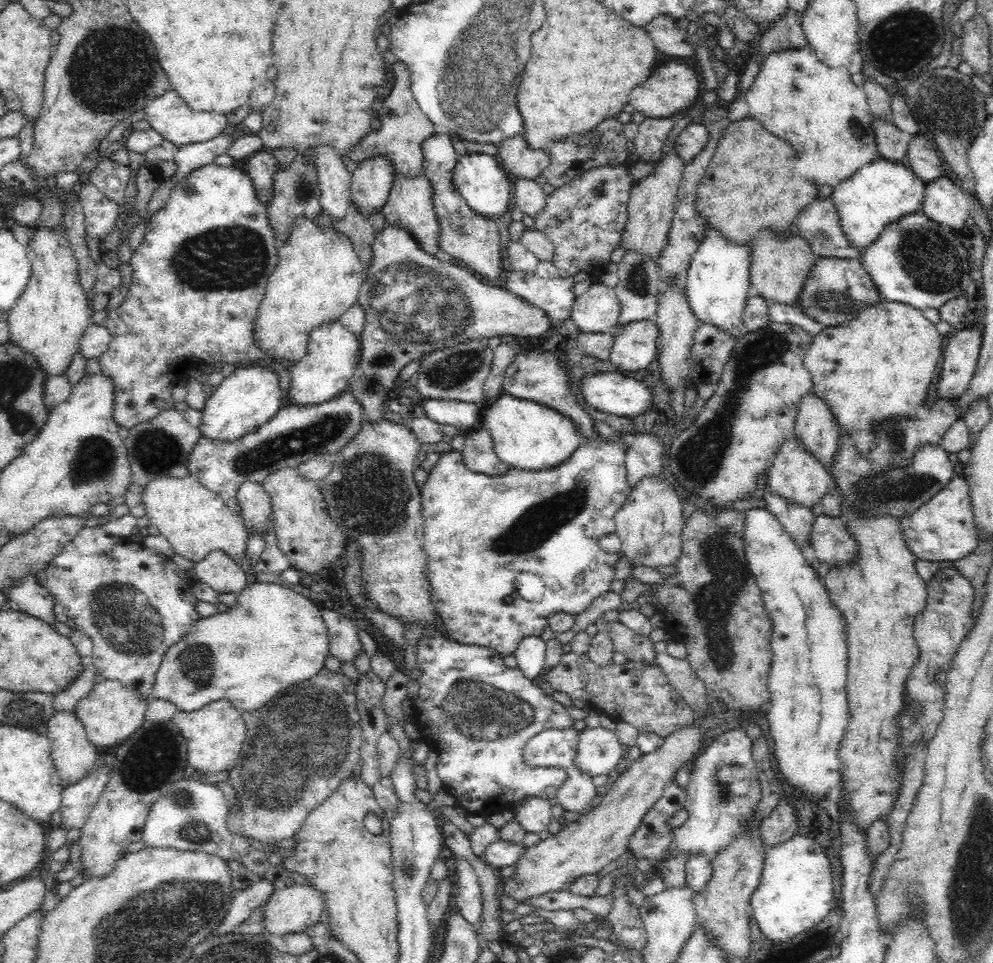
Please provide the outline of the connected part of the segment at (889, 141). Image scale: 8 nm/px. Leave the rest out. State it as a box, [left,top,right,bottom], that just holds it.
[873,120,909,164]

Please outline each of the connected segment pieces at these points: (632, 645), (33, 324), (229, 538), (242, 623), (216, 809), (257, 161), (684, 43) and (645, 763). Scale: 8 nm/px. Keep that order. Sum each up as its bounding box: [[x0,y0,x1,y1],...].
[[598,621,656,665],[5,228,91,377],[141,477,248,563],[152,581,328,714],[142,778,253,861],[246,148,278,206],[645,15,694,56],[499,728,702,904]]

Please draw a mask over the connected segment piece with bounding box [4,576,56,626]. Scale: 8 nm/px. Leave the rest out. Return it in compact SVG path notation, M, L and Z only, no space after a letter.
M26 576L20 584L6 588L4 593L9 594L6 602L9 609L24 612L53 626L56 619L53 612L55 600L38 584L35 576Z

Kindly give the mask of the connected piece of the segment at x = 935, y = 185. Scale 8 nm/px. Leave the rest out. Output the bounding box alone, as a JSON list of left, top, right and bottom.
[920,176,970,230]

